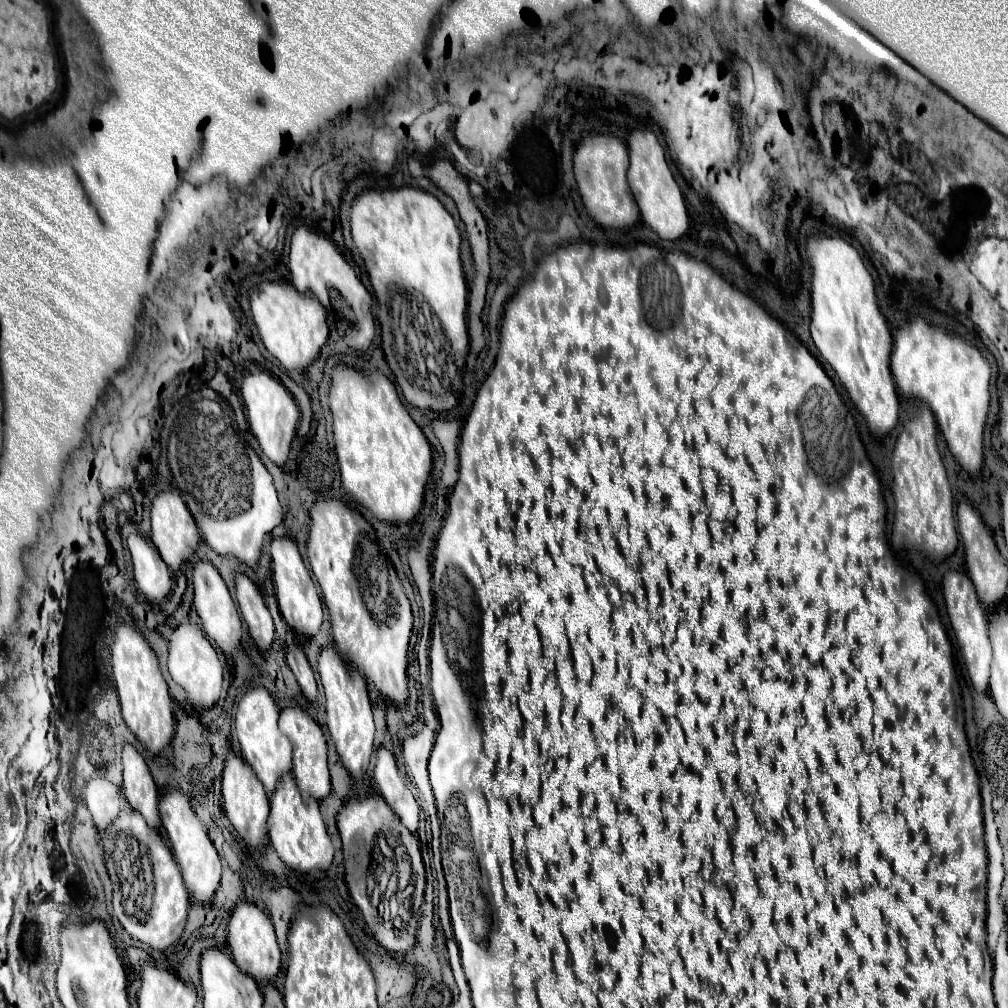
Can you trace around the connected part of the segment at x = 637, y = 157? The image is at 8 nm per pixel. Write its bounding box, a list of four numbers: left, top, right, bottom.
[627,134,689,240]

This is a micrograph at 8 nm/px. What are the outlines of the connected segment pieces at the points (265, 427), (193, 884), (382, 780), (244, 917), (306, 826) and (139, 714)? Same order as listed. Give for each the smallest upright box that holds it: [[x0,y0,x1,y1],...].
[[241,364,301,468],[159,790,221,904],[373,748,419,834],[229,902,281,984],[269,774,335,872],[111,624,175,754]]

